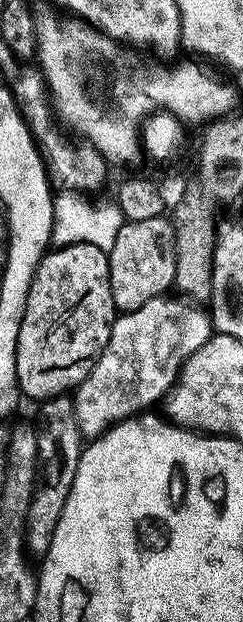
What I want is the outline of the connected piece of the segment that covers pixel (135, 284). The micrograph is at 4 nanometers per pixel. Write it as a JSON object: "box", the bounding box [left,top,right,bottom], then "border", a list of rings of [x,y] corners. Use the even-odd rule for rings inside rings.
{"box":[109,217,175,311],"border":[[[168,217],[122,221],[109,255],[111,296],[118,311],[138,309],[152,298],[162,297],[175,280],[175,232]],[[165,290],[165,291],[164,291]]]}

